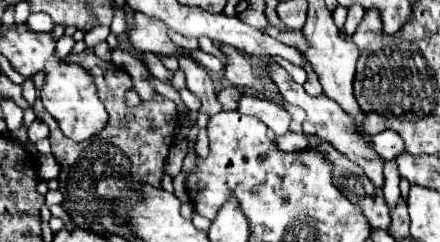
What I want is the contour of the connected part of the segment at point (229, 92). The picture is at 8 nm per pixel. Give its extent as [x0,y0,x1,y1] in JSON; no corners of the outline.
[216,85,248,111]

